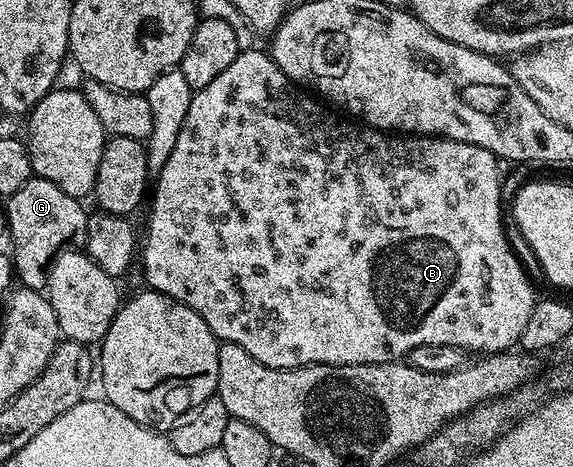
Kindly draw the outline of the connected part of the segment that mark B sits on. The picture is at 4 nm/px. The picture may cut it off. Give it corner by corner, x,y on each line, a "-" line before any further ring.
251,51
238,52
235,62
231,62
219,78
194,91
183,130
179,130
179,138
175,138
175,146
163,170
156,173
157,185
154,183
151,188
153,201
147,204
149,221
145,232
143,228
143,243
139,248
139,266
141,262
149,283
146,285
195,310
218,341
243,346
251,358
272,368
302,368
308,364
392,364
408,357
411,350
428,344
450,344
462,350
482,348
480,351
485,354
512,349
520,341
527,318
531,318
535,295
524,266
509,249
509,240
501,225
503,183
496,174
498,157
483,146
446,140
444,136
388,136
379,128
362,126
352,119
340,120
336,111
322,108
320,99
289,80
268,51

